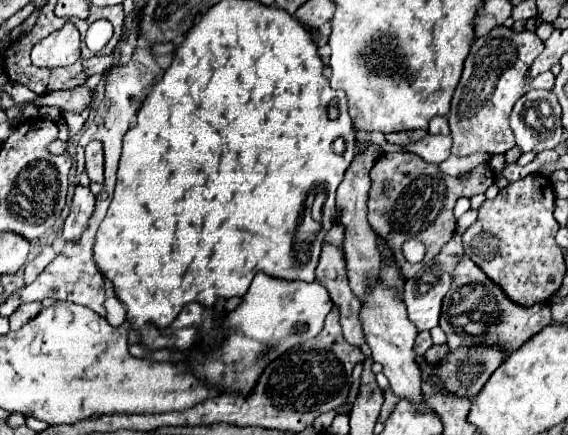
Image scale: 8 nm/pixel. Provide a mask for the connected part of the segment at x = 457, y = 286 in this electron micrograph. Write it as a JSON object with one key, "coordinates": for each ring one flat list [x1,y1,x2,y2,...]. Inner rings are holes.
{"coordinates":[[462,255,456,269,452,271,452,289,446,293,442,301,440,327,448,337,448,347,458,349,460,345,508,345,508,349,516,351,522,343,534,337,540,329,552,323,548,305,532,305,532,309,520,309,520,305,512,305,504,293,500,293,498,285,488,281,488,277,466,257],[462,331,480,331,480,335,464,335]]}

